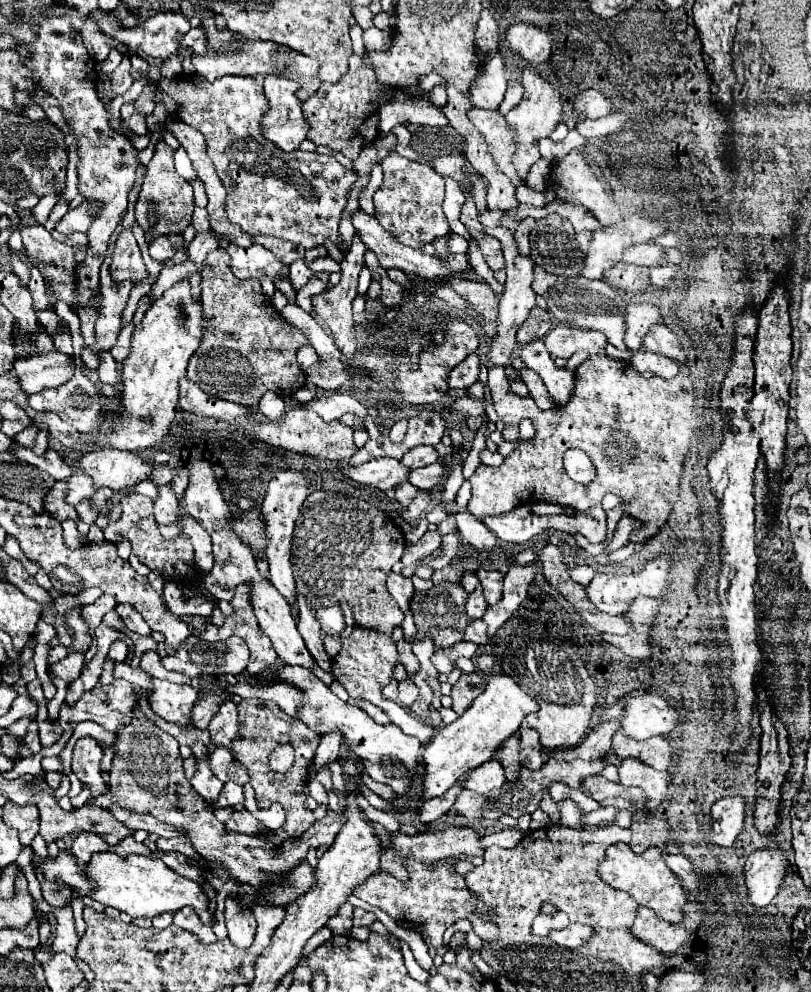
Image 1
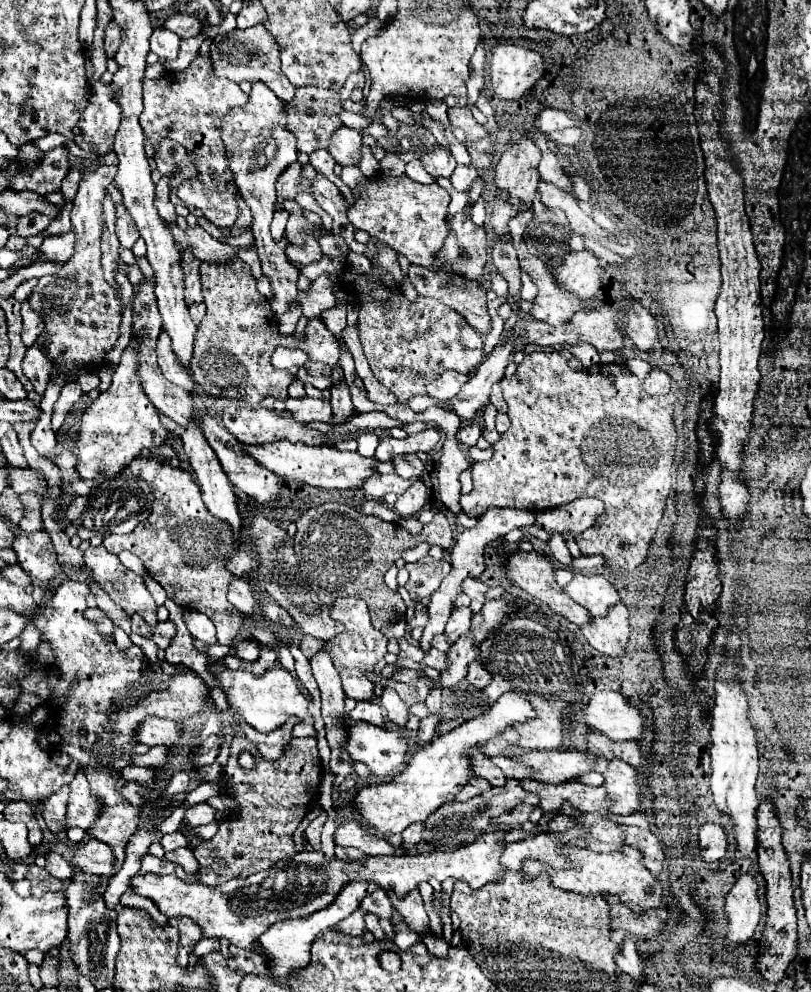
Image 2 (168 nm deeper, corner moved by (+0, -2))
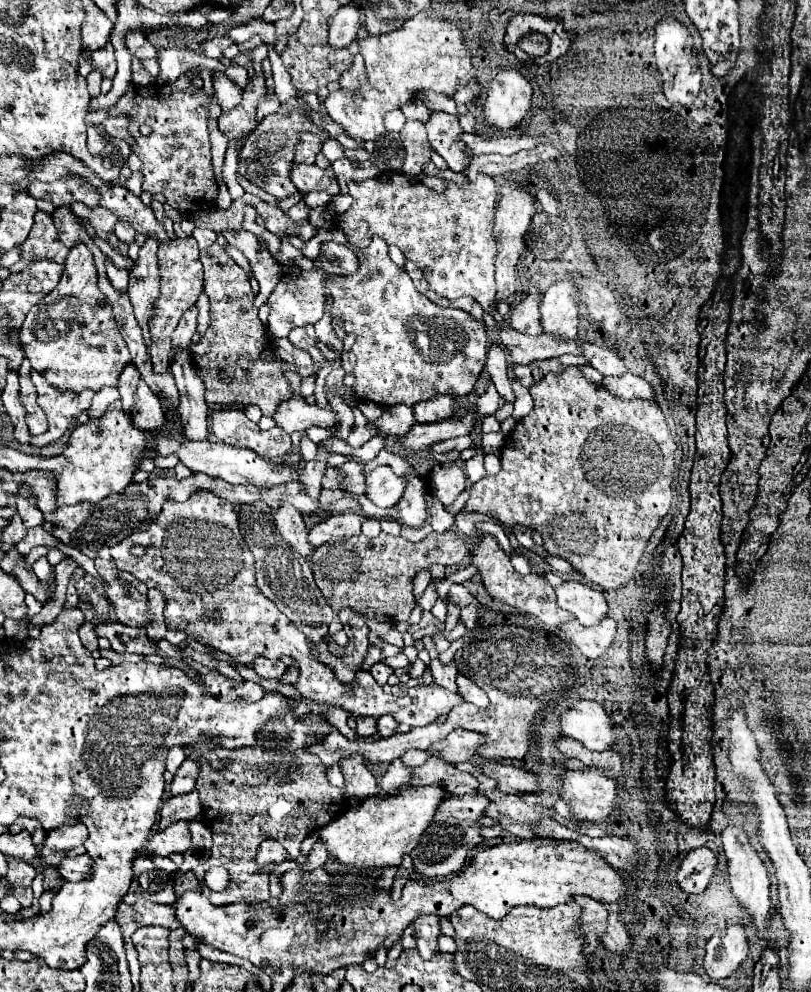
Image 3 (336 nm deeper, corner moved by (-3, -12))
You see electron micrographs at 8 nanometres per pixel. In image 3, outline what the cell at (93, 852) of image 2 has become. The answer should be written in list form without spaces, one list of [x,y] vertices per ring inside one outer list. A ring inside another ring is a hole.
[[[77,855],[77,857],[65,857],[59,865],[59,873],[65,881],[83,881],[87,879],[85,875],[89,875],[93,867],[93,861],[89,859],[89,855]]]

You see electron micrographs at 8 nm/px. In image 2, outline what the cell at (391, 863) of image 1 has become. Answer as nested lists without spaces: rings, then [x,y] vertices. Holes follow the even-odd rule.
[[[388,891],[388,897],[394,905],[394,909],[406,919],[406,923],[416,931],[420,933],[422,929],[428,927],[428,915],[424,911],[424,903],[422,903],[422,897],[420,897],[420,891],[414,891],[404,899],[398,899],[395,893]]]

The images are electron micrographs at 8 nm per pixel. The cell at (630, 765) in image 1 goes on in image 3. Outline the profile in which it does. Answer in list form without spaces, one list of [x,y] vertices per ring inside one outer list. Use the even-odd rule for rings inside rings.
[[[597,769],[567,771],[561,779],[561,795],[571,801],[571,813],[575,819],[599,823],[613,811],[616,783],[616,779]]]

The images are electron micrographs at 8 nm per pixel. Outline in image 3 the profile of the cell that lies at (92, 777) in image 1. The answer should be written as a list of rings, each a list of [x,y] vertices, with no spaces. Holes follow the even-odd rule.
[[[83,823],[61,825],[57,829],[51,829],[45,837],[41,857],[49,865],[59,865],[61,859],[67,855],[67,851],[77,845],[83,845],[85,839],[87,839],[87,831]]]

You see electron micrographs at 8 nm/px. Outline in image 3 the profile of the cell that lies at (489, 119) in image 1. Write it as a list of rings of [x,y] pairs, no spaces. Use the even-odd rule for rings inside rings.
[[[437,113],[425,123],[431,146],[447,161],[449,169],[463,171],[469,167],[473,153],[465,148],[465,144],[459,139],[463,129],[459,125],[459,119],[455,115]]]

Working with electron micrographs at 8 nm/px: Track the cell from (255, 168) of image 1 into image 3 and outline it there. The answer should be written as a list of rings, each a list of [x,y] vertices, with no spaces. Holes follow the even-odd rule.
[[[197,69],[183,73],[175,83],[135,87],[131,85],[127,93],[109,107],[109,115],[117,111],[129,111],[133,115],[133,135],[137,147],[133,151],[143,161],[141,173],[145,175],[143,189],[149,193],[163,193],[167,203],[181,213],[201,213],[215,209],[219,187],[211,169],[211,143],[209,143],[209,105],[215,101],[221,105],[221,111],[233,111],[243,97],[243,89],[227,75],[213,71],[213,93],[207,93],[203,87],[195,87],[193,79],[199,75]],[[151,123],[151,135],[141,135],[139,127]]]

